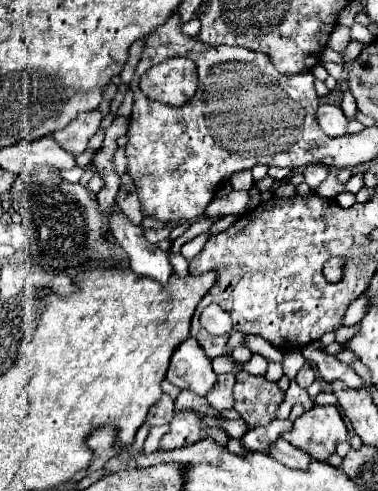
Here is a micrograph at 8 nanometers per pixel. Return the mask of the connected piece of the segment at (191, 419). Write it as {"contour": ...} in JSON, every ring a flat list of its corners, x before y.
{"contour":[[180,410,174,414,170,422,170,432,162,436,160,450,176,450,184,448,192,442,214,438,220,444,228,442,228,434,220,426,208,426,198,412,192,410]]}

